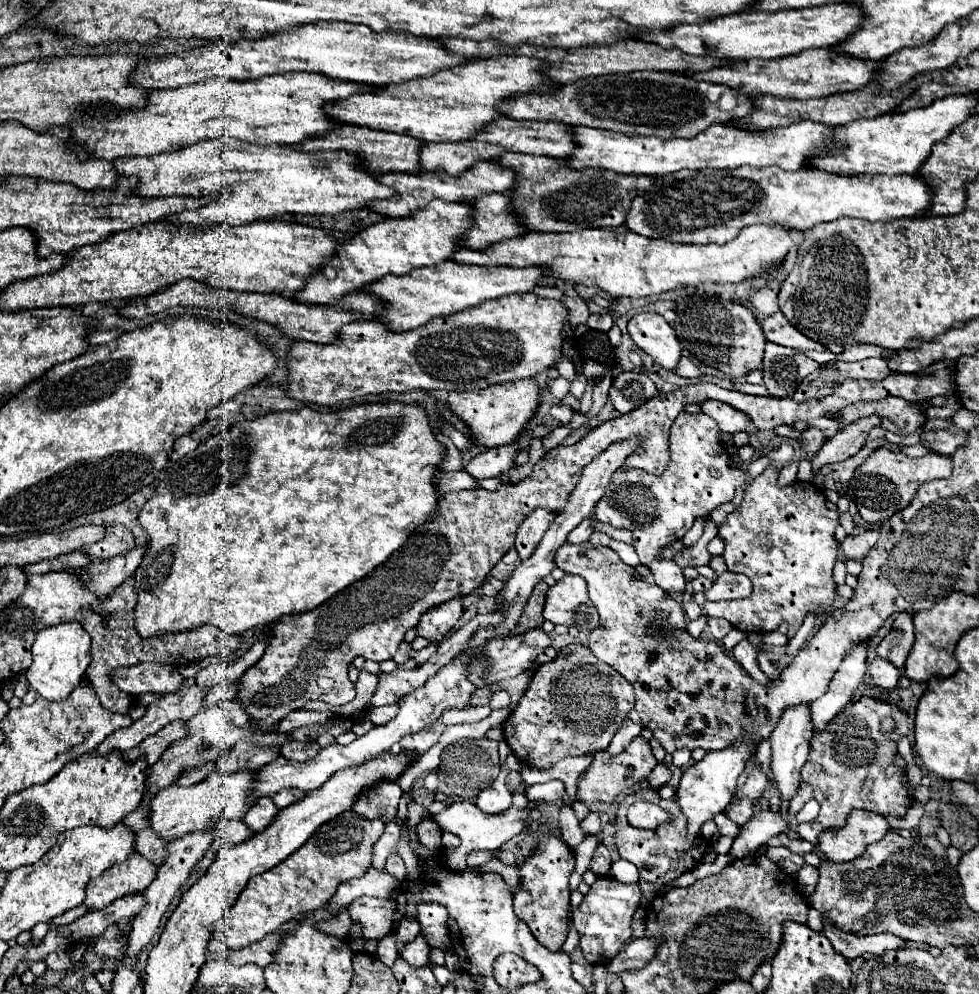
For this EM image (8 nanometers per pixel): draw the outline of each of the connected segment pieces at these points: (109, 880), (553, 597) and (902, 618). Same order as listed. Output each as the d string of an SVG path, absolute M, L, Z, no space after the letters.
M132 855L126 861L112 865L104 875L88 881L84 905L88 911L102 909L118 897L144 891L154 877L156 867L142 855Z
M566 575L550 587L544 605L544 619L554 625L562 623L566 627L578 627L580 631L592 631L596 627L598 611L588 597L582 577Z
M896 613L890 633L880 641L880 645L876 647L876 655L882 659L888 659L890 663L894 663L900 673L904 675L904 663L906 657L910 655L912 647L914 647L914 625L912 625L912 613Z

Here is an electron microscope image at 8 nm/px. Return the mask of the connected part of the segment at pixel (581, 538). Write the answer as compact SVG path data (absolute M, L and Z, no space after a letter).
M590 517L590 519L584 519L584 523L580 523L574 531L570 531L568 533L568 543L584 543L584 541L588 541L588 537L590 537L590 533L592 533L592 521L594 521L594 517Z

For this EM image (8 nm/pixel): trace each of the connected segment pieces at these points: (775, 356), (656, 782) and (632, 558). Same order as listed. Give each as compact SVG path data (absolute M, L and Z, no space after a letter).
M766 343L764 353L762 373L770 397L788 397L806 375L820 369L820 363L806 357L802 351L776 343Z
M658 763L658 765L654 767L654 771L652 771L652 775L648 777L648 781L650 781L652 787L662 787L662 785L666 785L670 779L672 779L672 771L670 771L670 767L668 767L666 763Z
M610 541L610 549L616 551L616 555L618 555L626 565L632 565L632 567L640 565L640 559L638 559L638 555L636 555L636 551L634 551L632 545L622 543L622 541Z

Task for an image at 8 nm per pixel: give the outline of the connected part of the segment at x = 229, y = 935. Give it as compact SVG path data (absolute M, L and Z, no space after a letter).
M344 811L336 819L324 823L314 835L280 865L252 877L236 903L212 929L212 939L222 939L228 949L242 949L250 943L264 939L264 935L276 931L286 921L326 907L328 899L336 893L336 887L352 877L360 877L372 863L372 847L384 833L380 819L368 821Z

